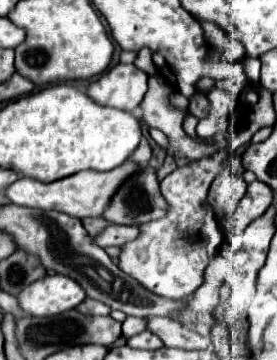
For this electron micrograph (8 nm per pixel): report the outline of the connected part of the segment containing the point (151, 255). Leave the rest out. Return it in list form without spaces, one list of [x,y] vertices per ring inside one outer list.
[[[222,149],[216,155],[198,159],[194,163],[190,163],[186,167],[178,167],[174,173],[170,173],[160,183],[160,189],[166,191],[168,213],[158,221],[140,225],[140,235],[134,241],[120,247],[118,267],[126,275],[134,277],[144,289],[148,289],[160,297],[180,301],[180,299],[192,295],[204,283],[204,269],[210,263],[210,255],[208,255],[202,235],[200,235],[200,229],[208,215],[208,211],[204,209],[204,201],[206,201],[210,183],[224,169],[226,157],[228,157],[228,151]]]

